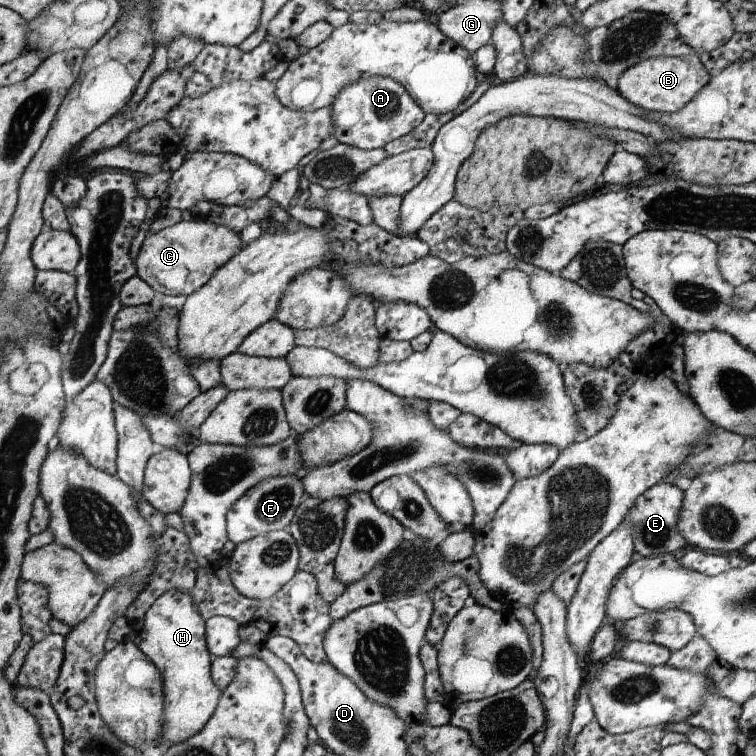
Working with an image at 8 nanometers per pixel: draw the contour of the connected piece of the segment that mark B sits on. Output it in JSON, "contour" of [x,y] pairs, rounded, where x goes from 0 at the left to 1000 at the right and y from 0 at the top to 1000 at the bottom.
{"contour":[[[921,71],[880,75],[861,74],[821,98],[815,116],[832,135],[849,144],[870,148],[896,148],[909,139],[940,106],[944,95],[937,94]]]}

